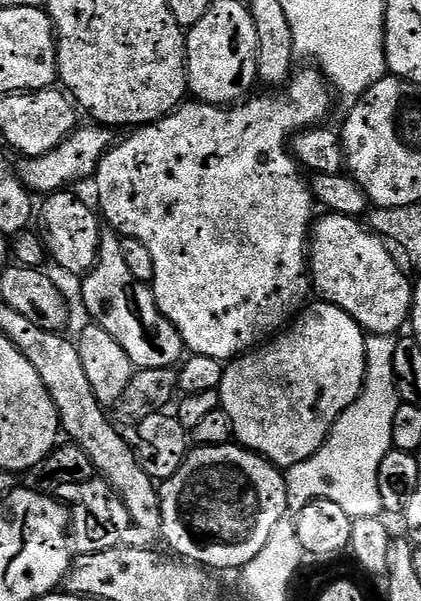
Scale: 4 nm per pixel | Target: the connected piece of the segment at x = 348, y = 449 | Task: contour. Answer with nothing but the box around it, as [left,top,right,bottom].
[287,334,402,517]

